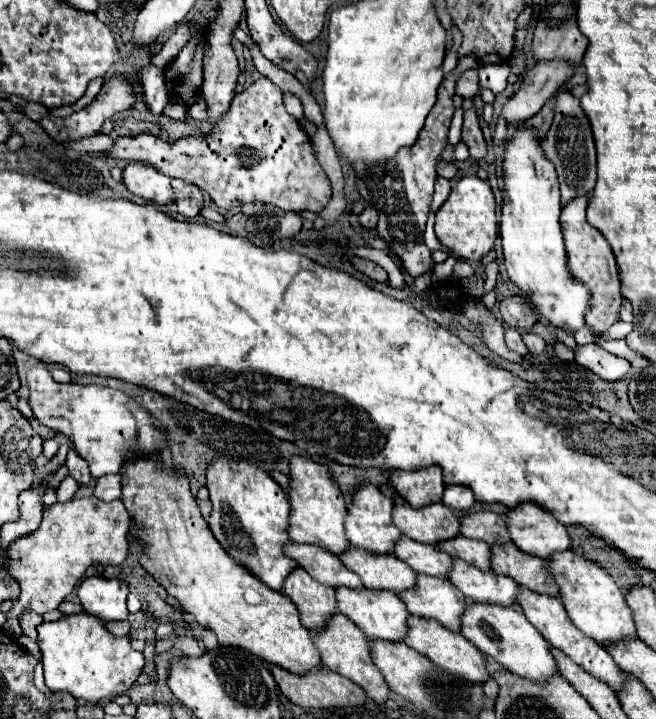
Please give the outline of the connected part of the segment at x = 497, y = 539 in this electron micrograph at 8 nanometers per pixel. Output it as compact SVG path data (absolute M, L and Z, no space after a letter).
M489 510L467 512L459 522L461 522L461 534L463 536L483 540L489 546L505 544L511 540L507 536L507 526L505 526L503 518L495 512L489 512Z

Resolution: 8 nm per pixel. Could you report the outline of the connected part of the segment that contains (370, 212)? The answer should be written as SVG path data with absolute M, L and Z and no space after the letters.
M365 208L361 214L359 214L359 224L363 228L375 228L377 224L377 212L373 208Z

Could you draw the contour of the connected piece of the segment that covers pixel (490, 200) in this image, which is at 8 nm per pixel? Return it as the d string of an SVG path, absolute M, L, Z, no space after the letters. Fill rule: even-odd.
M477 176L461 178L445 204L437 210L435 216L435 234L439 242L453 250L463 260L481 260L495 244L497 238L497 214L495 214L495 196L491 192L489 182Z

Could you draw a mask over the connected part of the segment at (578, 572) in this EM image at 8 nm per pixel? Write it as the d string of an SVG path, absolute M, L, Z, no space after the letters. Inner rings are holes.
M563 550L547 560L547 570L555 576L561 602L571 622L581 632L585 632L599 644L615 642L619 638L635 634L635 622L633 622L631 610L625 604L625 594L619 590L615 580L599 564L583 556L577 556L573 550Z

